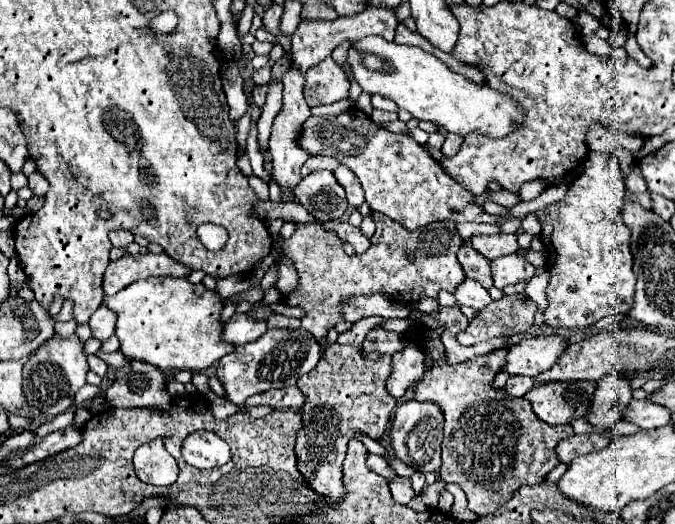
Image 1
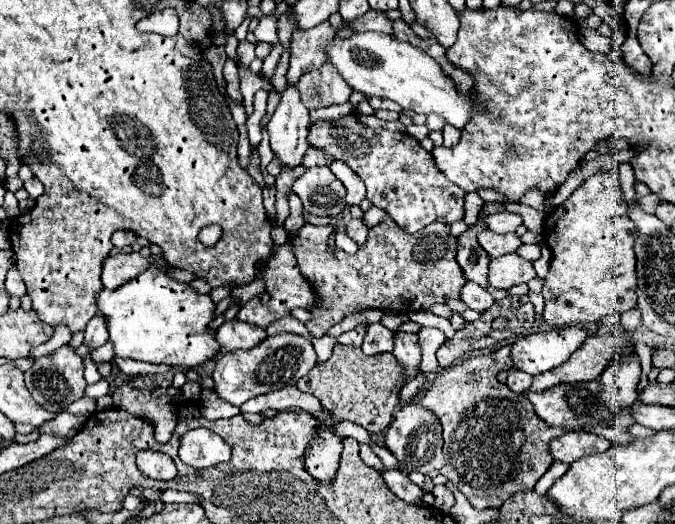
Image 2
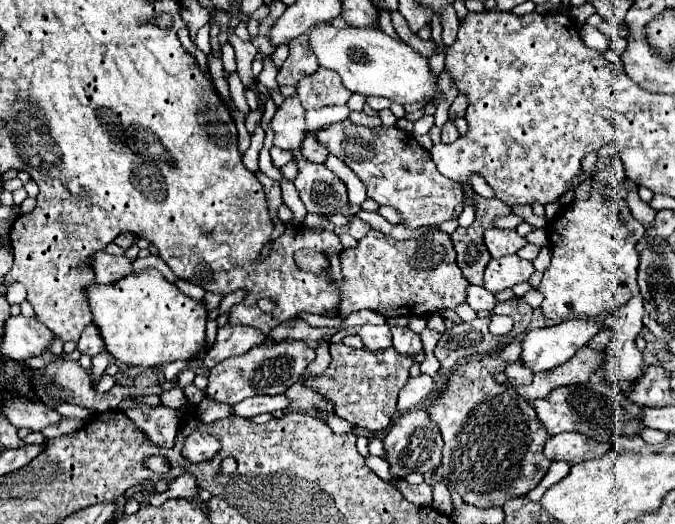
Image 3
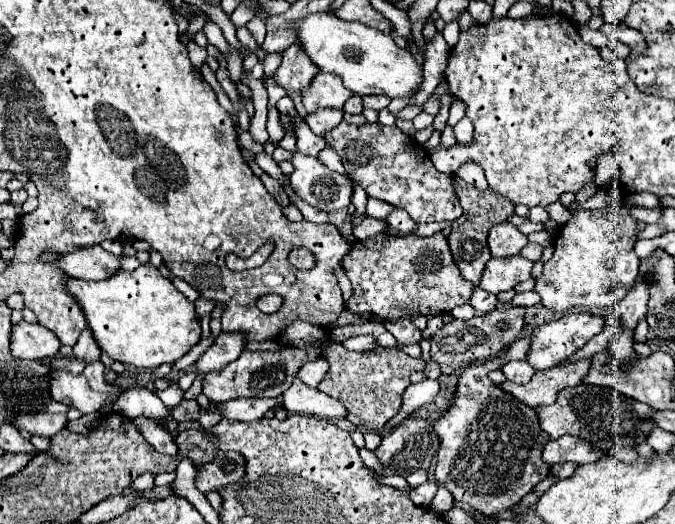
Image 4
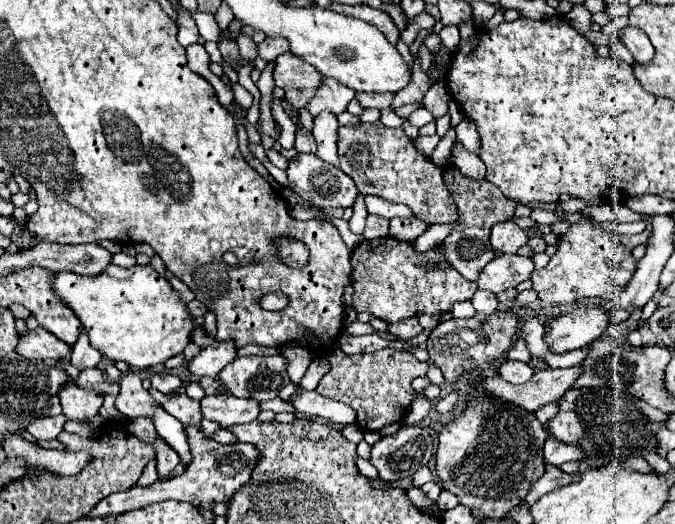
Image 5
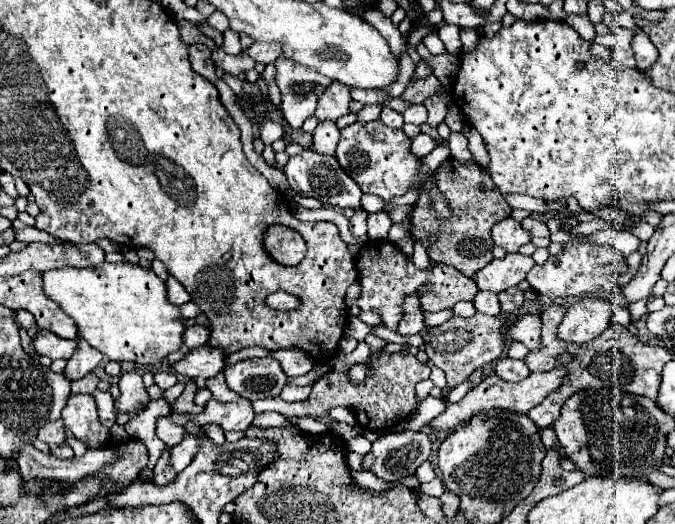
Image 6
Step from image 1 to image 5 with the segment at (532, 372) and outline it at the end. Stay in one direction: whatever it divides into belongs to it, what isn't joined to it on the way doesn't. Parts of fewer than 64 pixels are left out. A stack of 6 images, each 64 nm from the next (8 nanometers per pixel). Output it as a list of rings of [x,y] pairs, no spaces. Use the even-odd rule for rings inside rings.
[[[580,306],[572,312],[556,318],[550,324],[550,334],[544,342],[552,352],[568,352],[574,348],[584,348],[592,340],[604,334],[610,324],[608,310],[602,306]]]

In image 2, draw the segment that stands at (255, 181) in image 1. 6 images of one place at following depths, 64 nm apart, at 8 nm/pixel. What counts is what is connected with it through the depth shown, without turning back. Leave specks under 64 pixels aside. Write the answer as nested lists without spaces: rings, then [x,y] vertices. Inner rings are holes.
[[[252,148],[252,154],[250,154],[250,164],[248,164],[248,174],[258,180],[260,186],[264,186],[264,178],[262,178],[262,170],[260,170],[260,154],[258,154],[258,148]]]

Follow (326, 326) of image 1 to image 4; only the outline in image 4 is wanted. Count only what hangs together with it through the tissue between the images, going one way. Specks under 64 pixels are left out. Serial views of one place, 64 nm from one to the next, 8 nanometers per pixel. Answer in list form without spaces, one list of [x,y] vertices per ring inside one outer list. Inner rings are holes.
[[[384,232],[360,240],[352,246],[348,258],[344,258],[344,270],[354,288],[348,310],[354,314],[368,312],[382,320],[418,314],[450,314],[452,308],[466,304],[476,288],[458,272],[450,256],[448,240],[442,234],[430,238],[394,238]],[[294,248],[294,250],[288,254],[288,260],[290,260],[290,264],[292,264],[294,268],[300,268],[300,270],[308,270],[308,268],[312,268],[312,264],[314,264],[314,256],[312,256],[312,252],[306,250],[306,248]]]

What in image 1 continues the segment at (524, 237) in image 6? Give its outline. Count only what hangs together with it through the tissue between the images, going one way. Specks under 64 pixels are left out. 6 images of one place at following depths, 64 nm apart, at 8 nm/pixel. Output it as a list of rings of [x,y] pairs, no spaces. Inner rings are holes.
[[[480,234],[480,236],[472,236],[470,242],[488,260],[494,260],[494,258],[500,258],[506,254],[514,254],[518,250],[516,234],[494,234],[494,236]]]

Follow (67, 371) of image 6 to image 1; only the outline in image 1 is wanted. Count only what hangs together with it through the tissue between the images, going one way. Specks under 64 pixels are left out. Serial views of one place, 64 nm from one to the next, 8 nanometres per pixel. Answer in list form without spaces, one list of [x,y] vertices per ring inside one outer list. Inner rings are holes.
[[[102,306],[92,314],[92,318],[88,322],[88,326],[92,330],[92,338],[96,338],[100,342],[106,342],[114,334],[114,324],[116,324],[116,314],[108,312],[108,308],[102,308]]]

